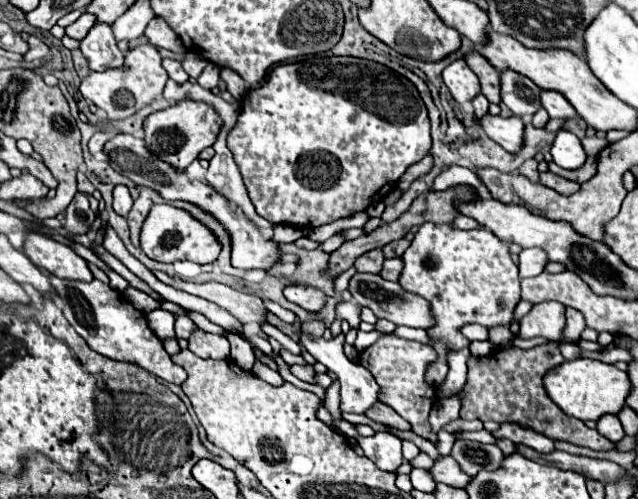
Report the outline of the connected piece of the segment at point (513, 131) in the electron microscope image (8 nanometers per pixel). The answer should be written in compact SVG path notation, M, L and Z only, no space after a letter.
M490 112L482 118L474 116L474 122L486 132L488 138L498 142L504 150L508 152L518 152L522 146L522 130L524 122L516 116L512 118L502 118L502 116L492 116Z

